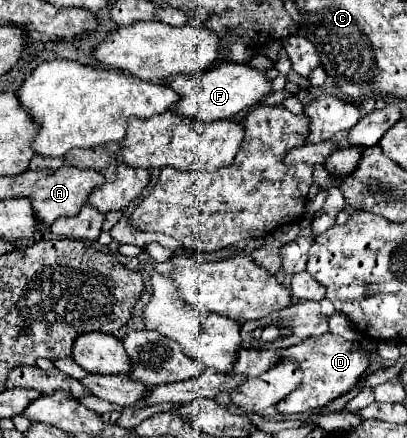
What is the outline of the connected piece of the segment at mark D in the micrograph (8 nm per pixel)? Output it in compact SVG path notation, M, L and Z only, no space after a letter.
M325 333L321 337L309 337L309 341L293 345L293 363L301 367L303 379L301 385L293 393L289 393L289 397L285 397L285 401L279 401L275 405L281 415L299 415L311 409L319 409L347 393L353 385L357 385L357 381L369 367L369 353L365 353L359 343L351 343L339 335Z

